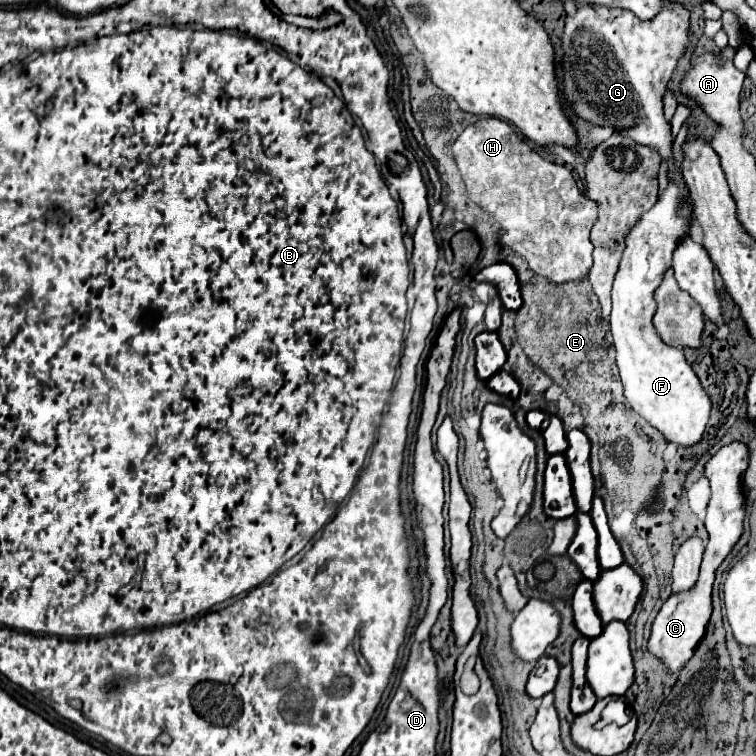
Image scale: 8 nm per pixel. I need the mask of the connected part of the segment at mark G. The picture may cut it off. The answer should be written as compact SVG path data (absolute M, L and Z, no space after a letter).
M666 2L662 12L652 18L652 20L638 20L634 14L624 12L620 8L606 8L606 6L588 6L588 4L578 4L576 14L566 18L566 28L562 36L562 48L564 48L564 58L562 58L562 72L564 72L564 98L572 104L574 112L596 124L596 126L610 126L620 134L630 136L638 144L646 144L652 150L660 152L662 158L670 160L668 166L668 178L670 182L682 184L682 176L672 168L672 134L670 134L670 124L664 120L662 114L662 96L666 92L666 84L684 54L688 42L690 42L690 32L688 32L688 18L690 12L684 10L676 2Z

